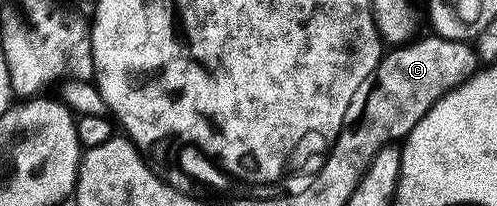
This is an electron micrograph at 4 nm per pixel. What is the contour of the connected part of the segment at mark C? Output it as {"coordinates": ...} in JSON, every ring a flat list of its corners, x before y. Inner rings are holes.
{"coordinates":[[434,37,433,42,414,40,398,45,384,55,377,66,373,91,364,95,361,115,357,123,346,125,332,142,324,155,325,163,316,174,325,182,345,182,345,186,356,188,359,180,367,172,371,160,384,146,409,137,415,124,440,98,461,83,472,78,479,69,477,51,468,41,452,42,449,38],[377,82,377,83,376,83],[398,138,398,139,397,139]]}

